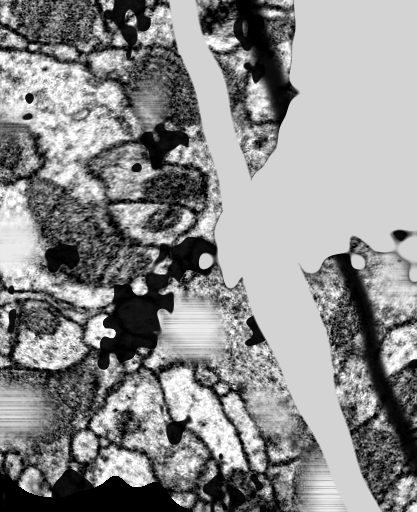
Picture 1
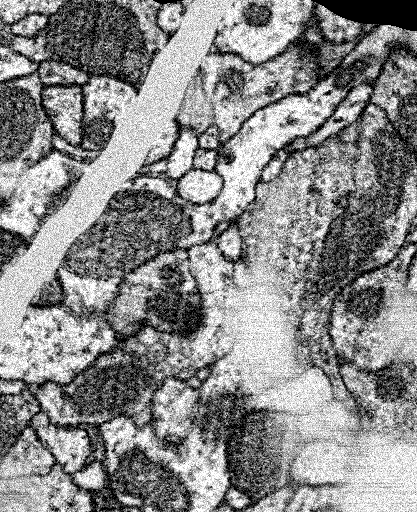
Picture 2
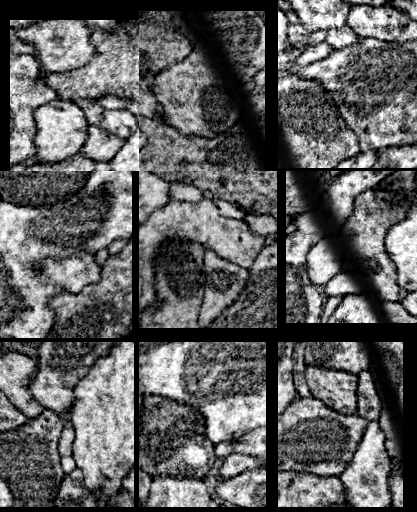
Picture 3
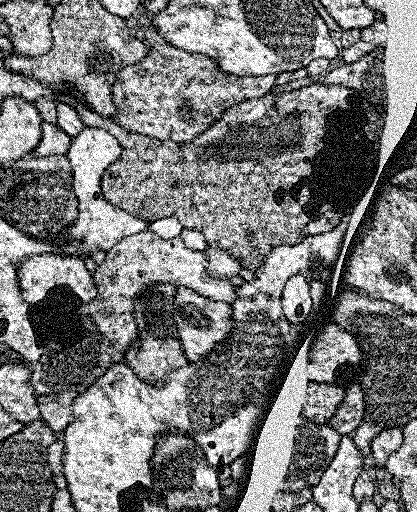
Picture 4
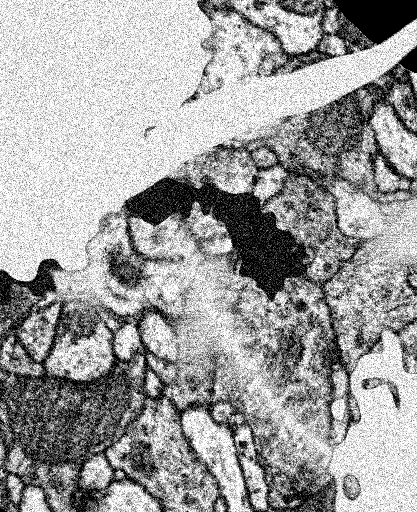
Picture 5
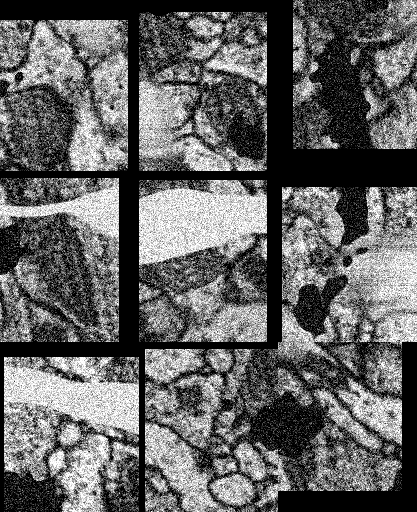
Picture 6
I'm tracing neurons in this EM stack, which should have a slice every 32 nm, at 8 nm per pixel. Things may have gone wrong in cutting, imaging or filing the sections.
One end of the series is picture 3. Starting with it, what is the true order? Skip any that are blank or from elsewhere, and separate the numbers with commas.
3, 2, 6, 4, 1, 5

